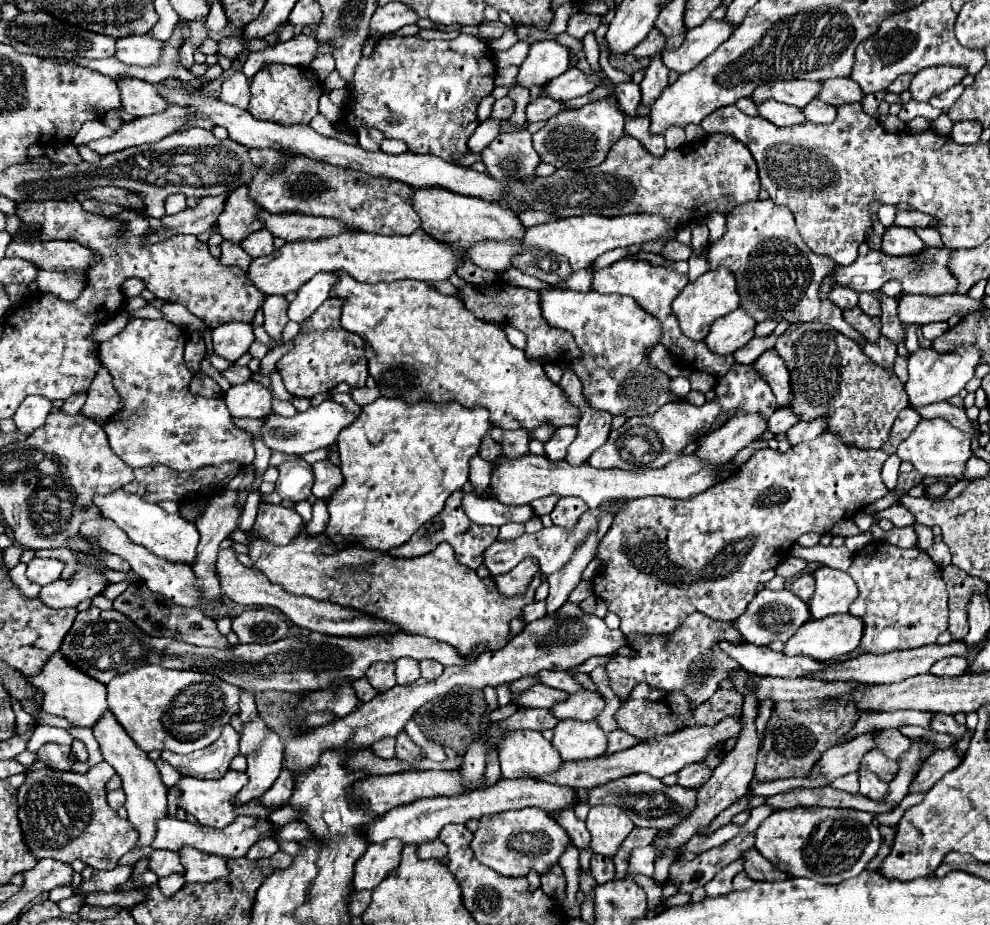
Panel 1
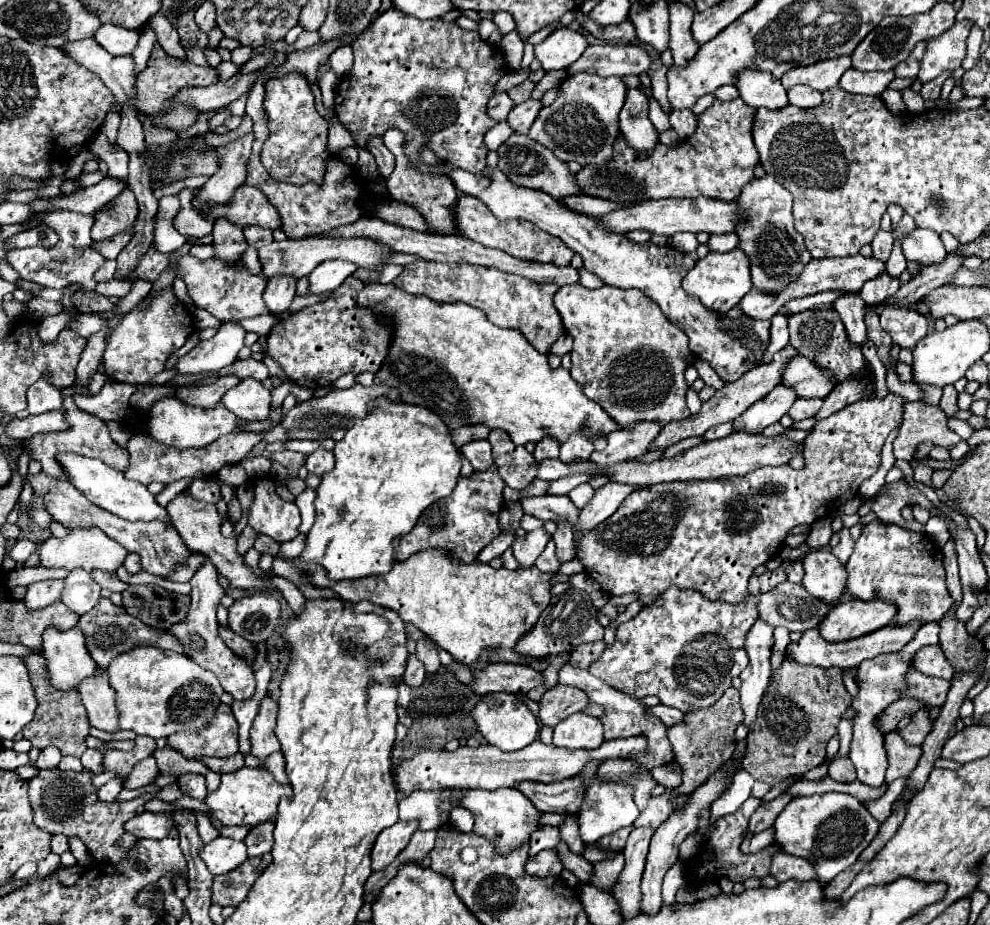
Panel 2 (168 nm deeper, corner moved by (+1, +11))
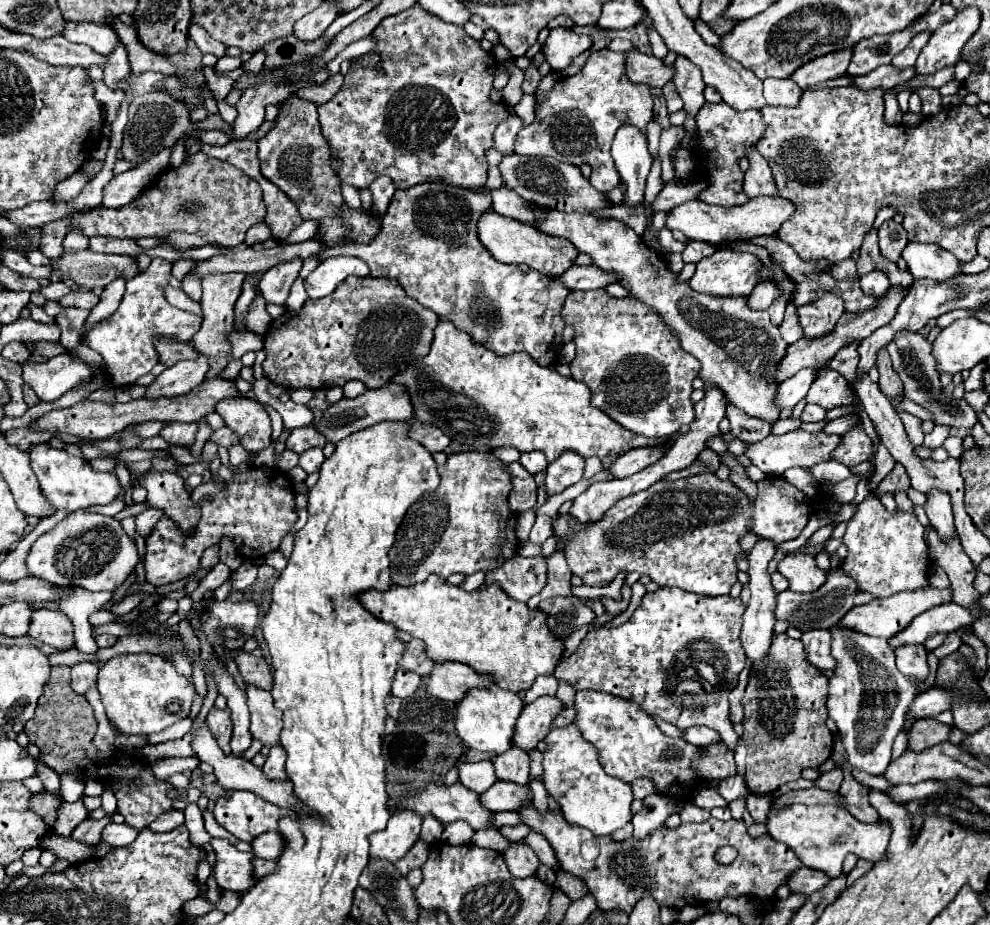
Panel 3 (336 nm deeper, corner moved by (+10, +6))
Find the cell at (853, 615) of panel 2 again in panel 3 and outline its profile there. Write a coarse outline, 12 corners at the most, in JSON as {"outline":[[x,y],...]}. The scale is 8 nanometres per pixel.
{"outline":[[952,590],[900,592],[854,606],[842,628],[892,638]]}

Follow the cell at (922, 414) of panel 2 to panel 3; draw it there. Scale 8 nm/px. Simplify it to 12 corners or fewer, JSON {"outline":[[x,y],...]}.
{"outline":[[946,438],[944,448],[952,458],[964,454],[962,438]]}

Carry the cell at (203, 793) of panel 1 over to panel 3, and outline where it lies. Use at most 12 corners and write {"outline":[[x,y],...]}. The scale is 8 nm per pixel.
{"outline":[[252,792],[214,806],[216,822],[238,840],[278,830],[292,810]]}

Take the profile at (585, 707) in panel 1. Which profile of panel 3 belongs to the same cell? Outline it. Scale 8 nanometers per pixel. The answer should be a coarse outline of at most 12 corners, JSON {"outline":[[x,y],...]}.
{"outline":[[542,696],[516,722],[516,748],[530,752],[550,732],[562,702]]}

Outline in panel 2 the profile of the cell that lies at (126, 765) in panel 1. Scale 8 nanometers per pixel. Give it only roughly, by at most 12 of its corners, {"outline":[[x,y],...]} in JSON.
{"outline":[[107,671],[79,685],[93,727],[121,729]]}

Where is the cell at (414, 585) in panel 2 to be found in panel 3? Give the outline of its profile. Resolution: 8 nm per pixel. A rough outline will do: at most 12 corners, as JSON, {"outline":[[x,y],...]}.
{"outline":[[432,574],[360,602],[512,692],[564,654],[546,614]]}

